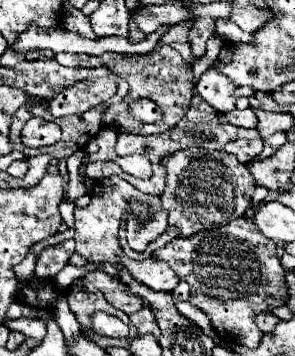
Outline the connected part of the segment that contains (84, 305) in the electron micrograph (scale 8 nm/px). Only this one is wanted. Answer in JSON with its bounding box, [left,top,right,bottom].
[67,280,139,338]

